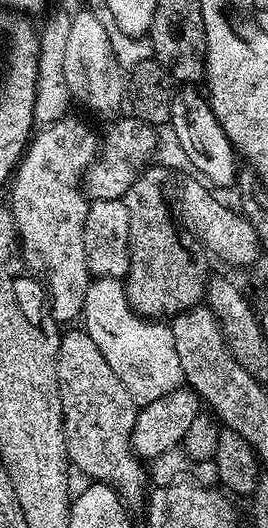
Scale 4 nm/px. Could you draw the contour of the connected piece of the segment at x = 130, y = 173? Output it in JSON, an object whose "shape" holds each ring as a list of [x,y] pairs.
{"shape":[[[128,114],[123,118],[117,119],[111,125],[112,129],[108,132],[108,137],[103,137],[102,147],[96,157],[96,161],[87,168],[82,177],[82,187],[85,196],[89,201],[93,200],[119,200],[126,194],[126,190],[130,190],[130,186],[134,186],[134,182],[140,177],[141,172],[153,163],[152,155],[156,152],[156,132],[157,129],[153,125],[147,124],[144,120],[138,120],[135,116]]]}

